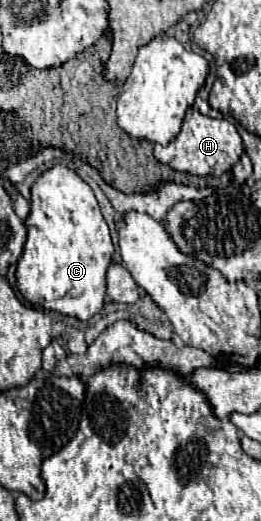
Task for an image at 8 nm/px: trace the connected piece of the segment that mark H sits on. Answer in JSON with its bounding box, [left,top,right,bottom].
[154,107,242,177]

